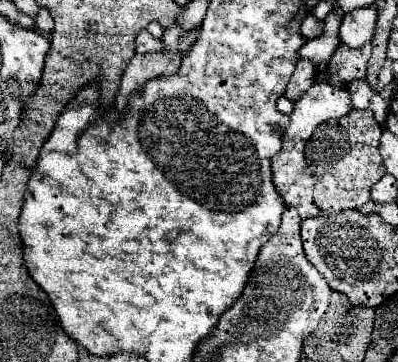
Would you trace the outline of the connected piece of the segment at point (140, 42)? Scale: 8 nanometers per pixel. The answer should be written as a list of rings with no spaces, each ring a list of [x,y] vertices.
[[[141,30],[135,38],[135,50],[139,54],[147,54],[147,52],[157,52],[161,48],[161,40],[153,38],[147,30]]]

